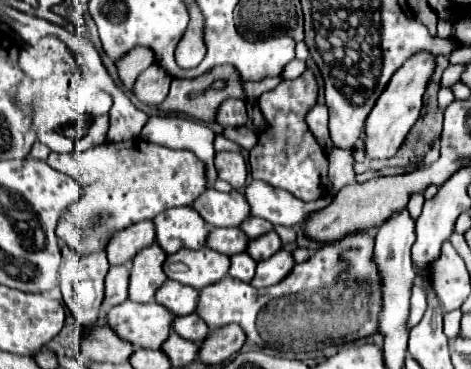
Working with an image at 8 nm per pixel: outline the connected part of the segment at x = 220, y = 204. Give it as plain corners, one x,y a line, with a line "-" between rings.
214,187
206,189
190,207
196,209
210,227
238,227
238,223
250,215
250,207
246,207
240,191
220,193

